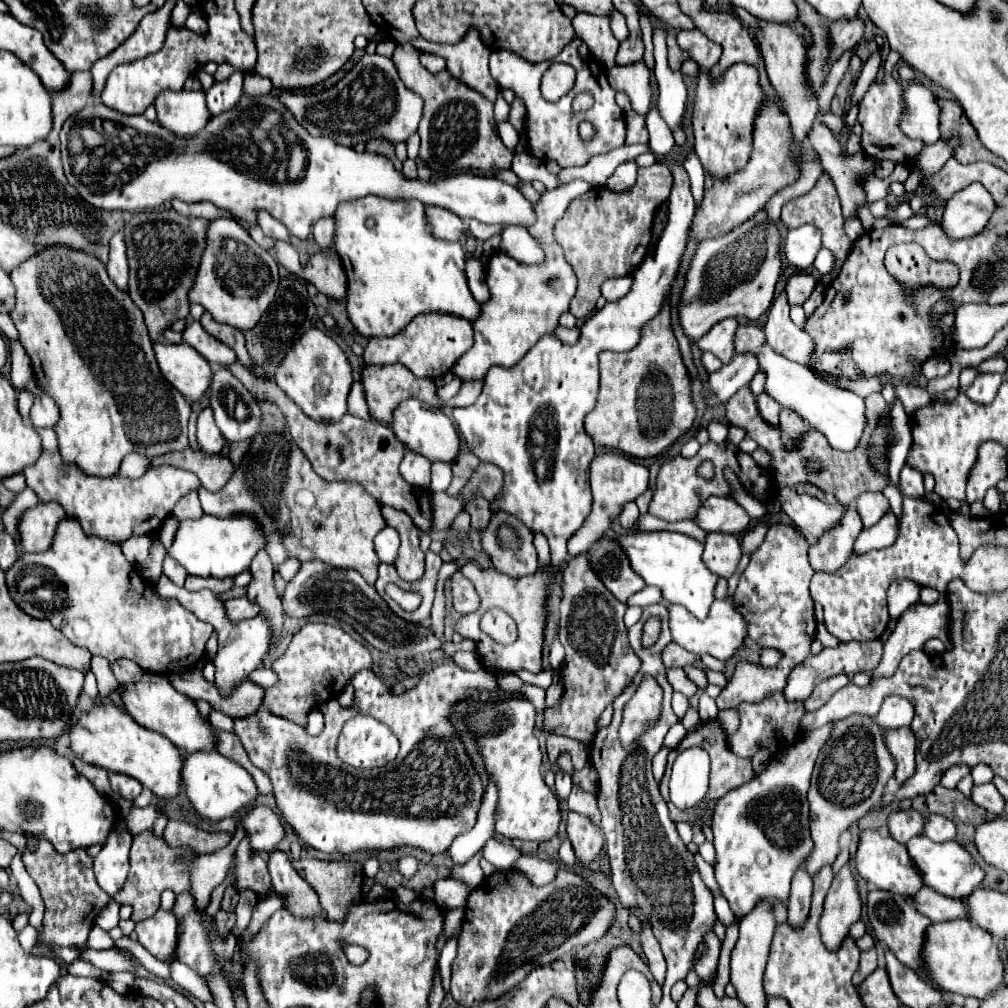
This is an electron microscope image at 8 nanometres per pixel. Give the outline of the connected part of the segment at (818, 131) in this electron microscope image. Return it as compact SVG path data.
M815 121L813 129L809 131L809 137L807 137L807 145L811 145L819 157L821 157L821 163L823 163L823 169L829 173L829 177L833 179L835 187L837 187L837 193L841 197L841 205L843 205L843 215L845 217L857 217L857 205L865 203L865 193L861 189L861 177L865 177L867 173L871 173L875 169L875 159L871 159L869 155L865 155L863 151L855 153L853 157L847 157L845 153L841 153L841 147L839 147L839 141L833 137L833 133L819 121Z

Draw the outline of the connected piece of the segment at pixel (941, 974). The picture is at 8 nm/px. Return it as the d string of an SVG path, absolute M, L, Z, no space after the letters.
M945 921L933 923L927 929L927 941L923 949L923 963L931 975L931 981L955 995L971 995L983 1001L987 995L1005 987L1005 965L1001 951L993 937L971 921Z

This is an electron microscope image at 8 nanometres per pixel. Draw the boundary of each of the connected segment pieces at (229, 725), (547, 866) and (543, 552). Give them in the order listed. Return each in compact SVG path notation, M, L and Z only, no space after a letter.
M211 711L209 715L209 721L213 727L217 729L223 729L223 731L231 731L233 733L233 719L221 711Z
M521 855L519 861L513 867L517 871L523 871L539 887L545 885L545 883L549 883L555 877L557 869L559 869L559 865L553 865L549 861L543 861L539 857L531 857L531 855Z
M541 533L535 535L535 547L537 547L537 555L539 555L539 565L547 567L549 565L549 543L547 543L545 535L541 535Z

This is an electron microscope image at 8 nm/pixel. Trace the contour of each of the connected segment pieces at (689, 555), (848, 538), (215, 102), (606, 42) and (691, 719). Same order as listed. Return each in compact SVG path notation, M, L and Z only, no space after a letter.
M651 531L651 533L629 533L617 537L625 553L629 555L631 567L643 577L645 585L653 585L661 589L661 595L673 603L683 605L697 619L705 619L709 615L709 607L715 601L717 575L713 575L701 561L701 543L683 533L671 531Z
M853 507L841 519L841 527L827 531L815 545L809 547L809 561L815 573L833 573L843 567L853 551L853 543L861 533L861 517Z
M233 73L227 81L215 83L207 91L207 107L213 115L221 115L229 107L235 107L243 95L243 73Z
M577 13L573 17L573 29L603 69L611 69L615 65L619 41L611 33L609 15L601 17L591 13Z
M689 707L689 711L687 711L687 715L683 717L683 727L687 729L687 733L691 733L691 731L695 731L697 729L697 725L701 723L701 719L699 719L699 715L697 715L697 711L695 709L691 709Z

